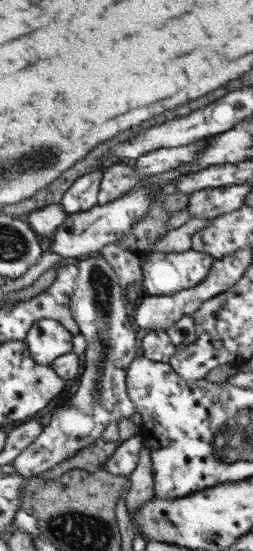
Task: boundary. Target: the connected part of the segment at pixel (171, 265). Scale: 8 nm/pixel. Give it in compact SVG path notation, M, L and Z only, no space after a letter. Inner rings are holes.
M191 249L180 253L153 251L143 265L143 289L149 296L174 295L201 282L213 262L213 257Z

